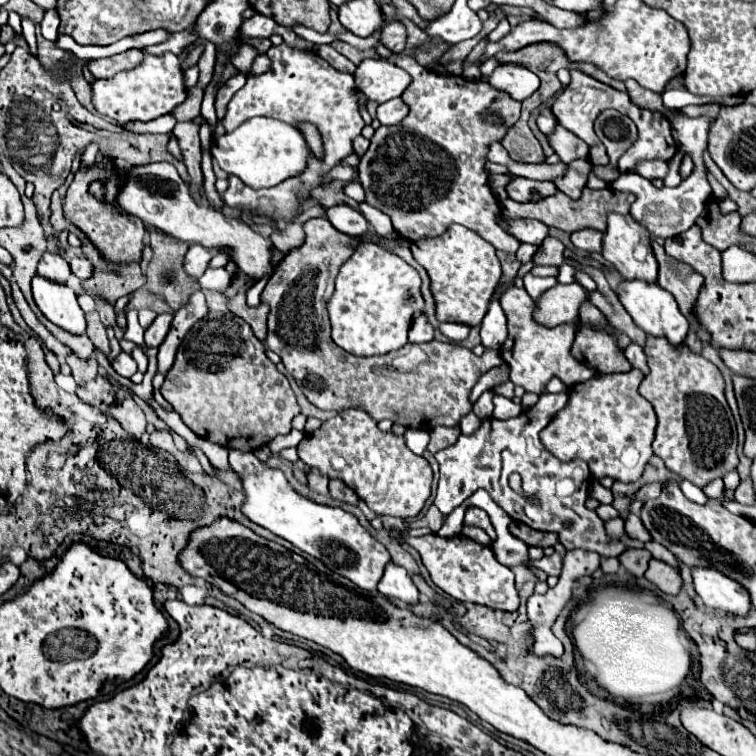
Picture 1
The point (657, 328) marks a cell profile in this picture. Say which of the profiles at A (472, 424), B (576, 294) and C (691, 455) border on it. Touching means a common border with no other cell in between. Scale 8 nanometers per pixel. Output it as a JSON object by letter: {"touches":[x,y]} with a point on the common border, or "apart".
{"A":"apart","B":"apart","C":{"touches":[667,340]}}

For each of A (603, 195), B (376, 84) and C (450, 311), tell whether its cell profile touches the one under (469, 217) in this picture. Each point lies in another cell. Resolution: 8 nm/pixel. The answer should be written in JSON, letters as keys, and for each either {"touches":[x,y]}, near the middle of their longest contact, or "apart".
{"A":{"touches":[500,208]},"B":{"touches":[407,74]},"C":{"touches":[465,228]}}

